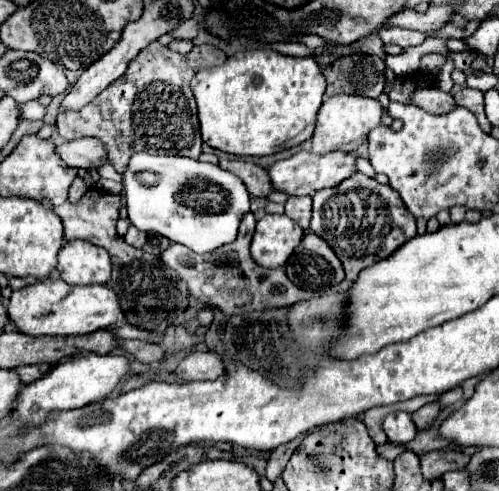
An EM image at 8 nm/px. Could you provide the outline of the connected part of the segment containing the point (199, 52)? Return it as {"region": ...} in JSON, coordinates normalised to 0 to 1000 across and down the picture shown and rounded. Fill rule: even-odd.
{"region":[[[309,86],[293,94],[289,102],[281,102],[281,110],[257,130],[257,143],[236,163],[228,163],[212,183],[204,183],[176,220],[168,220],[164,228],[116,232],[116,248],[112,248],[116,273],[128,285],[164,281],[164,277],[196,281],[216,305],[216,326],[236,350],[253,342],[261,318],[273,310],[353,314],[353,318],[397,322],[405,314],[405,281],[401,281],[401,257],[397,257],[397,236],[393,236],[393,208],[381,183],[381,163],[397,143],[441,134],[449,122],[453,122],[449,106],[429,94],[413,94],[413,90],[389,94],[377,110],[357,110]]]}

